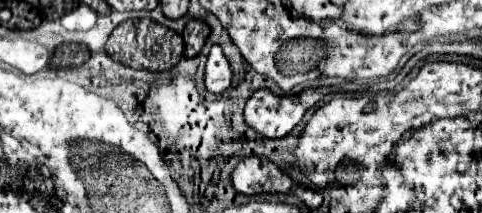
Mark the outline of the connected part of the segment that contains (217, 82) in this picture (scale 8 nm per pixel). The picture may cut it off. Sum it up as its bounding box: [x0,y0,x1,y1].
[205,46,233,94]

